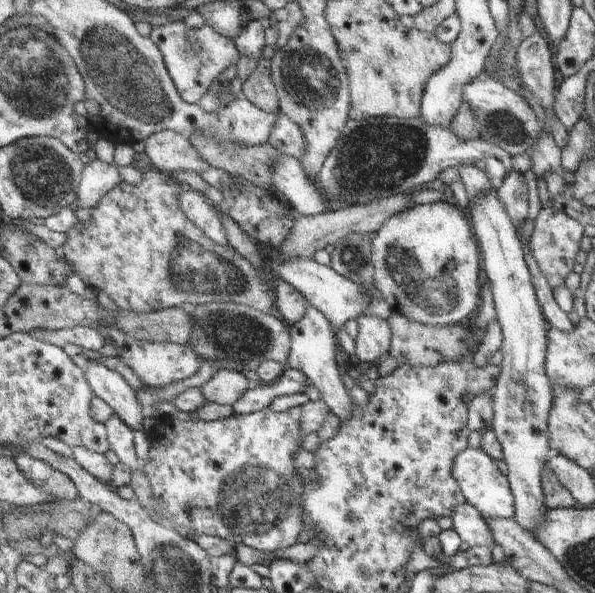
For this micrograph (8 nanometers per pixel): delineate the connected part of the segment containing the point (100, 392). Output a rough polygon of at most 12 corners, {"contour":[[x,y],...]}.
{"contour":[[99,360],[85,369],[95,395],[134,431],[143,406],[131,384]]}

